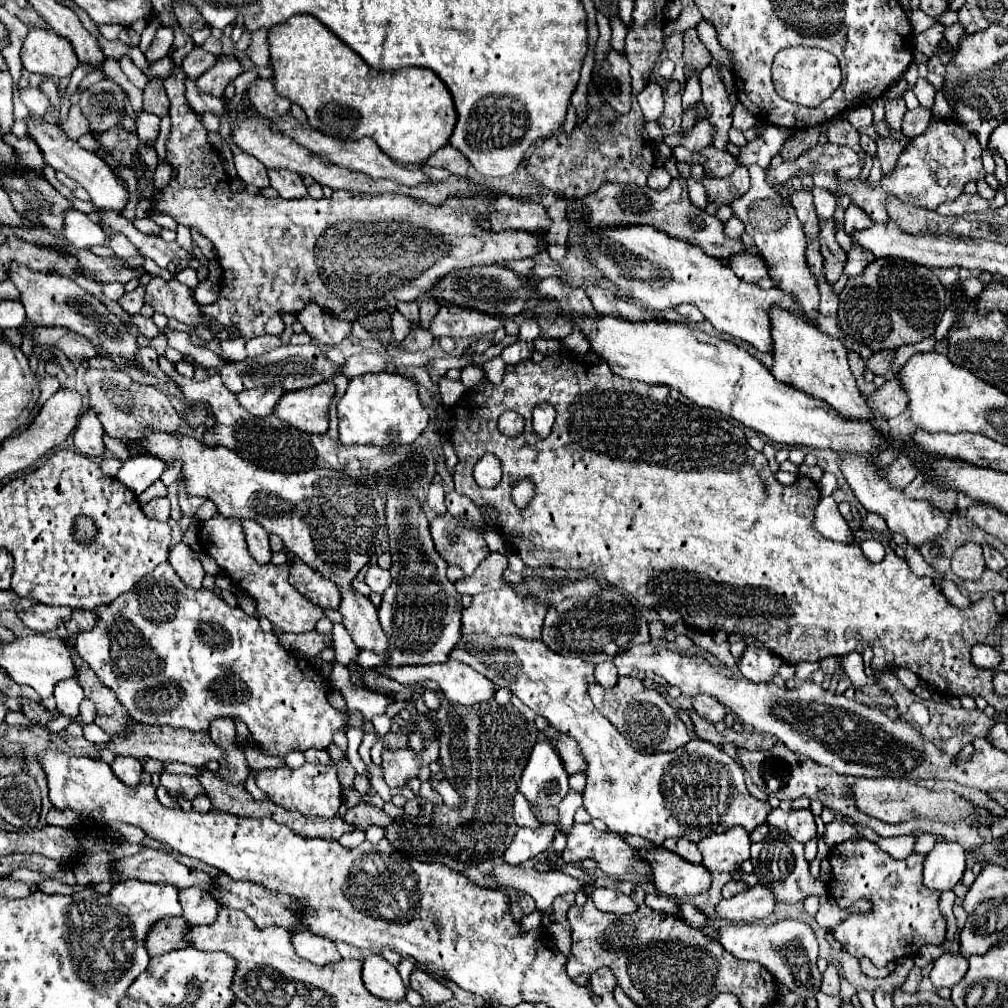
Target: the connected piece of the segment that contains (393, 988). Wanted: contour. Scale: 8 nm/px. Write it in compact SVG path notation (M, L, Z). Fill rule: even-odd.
M372 954L370 958L364 960L364 970L362 970L362 980L364 986L370 994L382 1000L404 1000L406 998L406 986L390 962L386 962L380 954Z

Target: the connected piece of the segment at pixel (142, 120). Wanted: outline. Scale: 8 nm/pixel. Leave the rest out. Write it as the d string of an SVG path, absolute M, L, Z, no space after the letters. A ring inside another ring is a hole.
M138 112L136 116L138 116L136 132L138 132L140 140L156 140L158 130L160 130L160 118L154 114L148 114L148 112Z

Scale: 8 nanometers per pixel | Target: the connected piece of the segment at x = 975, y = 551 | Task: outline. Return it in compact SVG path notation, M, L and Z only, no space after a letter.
M974 542L962 544L952 556L952 572L964 580L978 580L984 572L982 546Z

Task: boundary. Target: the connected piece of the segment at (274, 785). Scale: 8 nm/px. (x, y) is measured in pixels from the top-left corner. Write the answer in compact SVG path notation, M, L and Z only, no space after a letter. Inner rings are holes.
M304 764L296 770L292 770L288 766L260 770L256 776L256 784L274 804L280 804L286 808L296 808L304 816L334 818L342 804L342 792L340 792L334 764Z

